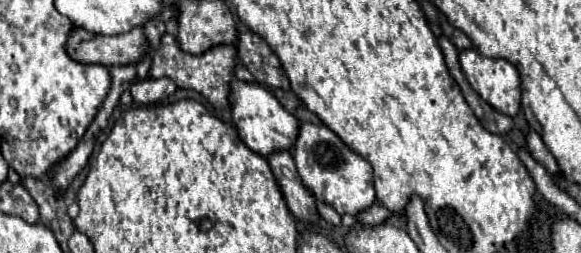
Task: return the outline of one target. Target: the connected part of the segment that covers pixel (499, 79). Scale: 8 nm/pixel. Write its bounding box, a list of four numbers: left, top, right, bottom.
[459,48,521,116]

